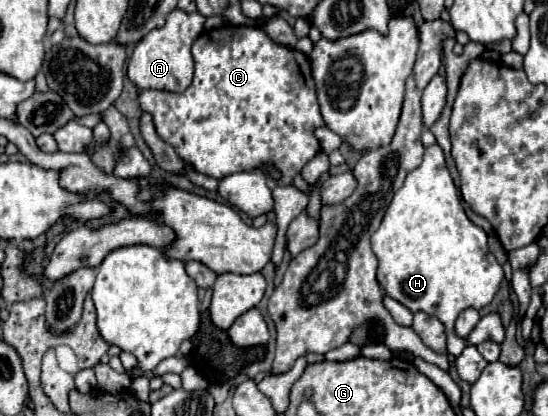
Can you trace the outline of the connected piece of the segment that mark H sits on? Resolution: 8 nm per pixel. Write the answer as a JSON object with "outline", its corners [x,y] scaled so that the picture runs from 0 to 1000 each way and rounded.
{"outline":[[[803,349],[777,353],[766,401],[745,416],[737,450],[719,469],[715,488],[708,493],[697,541],[679,565],[679,603],[690,623],[690,675],[697,695],[715,719],[745,738],[752,752],[774,748],[803,767],[814,786],[814,849],[836,858],[850,834],[850,820],[828,800],[828,772],[836,752],[854,738],[880,743],[883,733],[891,733],[901,719],[912,675],[920,671],[920,651],[905,618],[898,618],[898,608],[891,603],[887,560],[850,522],[832,474],[832,450],[814,401],[814,382]]]}

